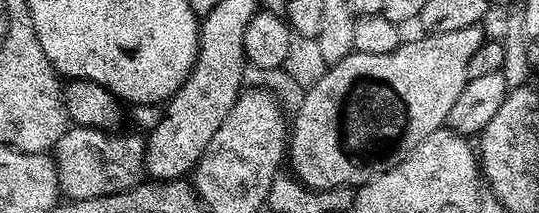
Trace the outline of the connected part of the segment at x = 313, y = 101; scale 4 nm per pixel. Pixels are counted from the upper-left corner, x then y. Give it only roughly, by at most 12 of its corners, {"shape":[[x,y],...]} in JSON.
{"shape":[[483,29],[352,51],[305,89],[288,168],[361,186],[449,121]]}

